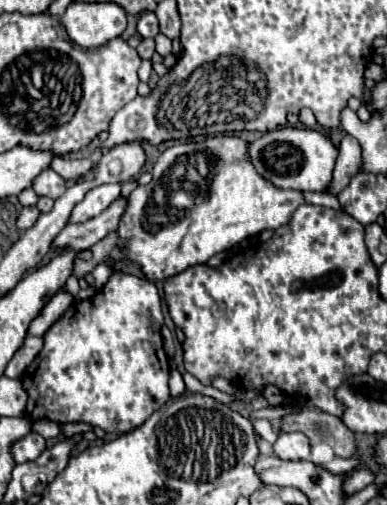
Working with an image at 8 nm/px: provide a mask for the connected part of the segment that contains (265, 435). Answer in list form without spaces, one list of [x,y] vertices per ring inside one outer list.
[[[259,419],[254,422],[254,428],[263,439],[271,444],[273,444],[278,438],[278,435],[274,432],[270,422],[265,419]]]

